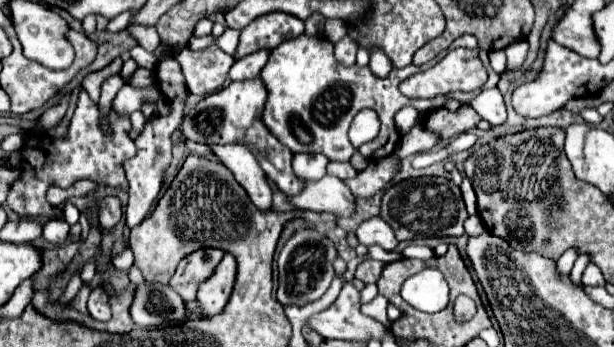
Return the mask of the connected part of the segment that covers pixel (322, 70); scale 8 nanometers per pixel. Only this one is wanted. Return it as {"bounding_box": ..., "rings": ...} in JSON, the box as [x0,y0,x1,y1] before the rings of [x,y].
{"bounding_box":[260,36,448,162],"rings":[[[298,36],[294,40],[288,40],[286,44],[280,44],[278,48],[274,48],[270,52],[270,58],[266,62],[266,66],[262,68],[260,72],[260,80],[264,82],[266,86],[266,92],[268,92],[268,100],[266,100],[266,106],[264,106],[264,112],[262,112],[262,122],[264,126],[286,146],[290,148],[292,152],[322,152],[326,154],[330,160],[340,160],[340,162],[348,162],[350,156],[354,154],[354,146],[348,138],[348,128],[350,128],[350,122],[352,118],[364,110],[364,108],[372,108],[378,118],[380,118],[380,132],[374,140],[362,144],[358,150],[364,158],[386,158],[390,154],[394,154],[396,146],[398,146],[398,134],[396,134],[396,128],[394,128],[394,114],[404,108],[404,106],[414,106],[416,110],[422,110],[422,112],[430,112],[430,110],[440,110],[444,108],[444,104],[448,102],[446,96],[442,98],[430,98],[430,100],[412,100],[412,98],[406,98],[400,90],[398,90],[398,84],[402,80],[406,80],[408,76],[412,74],[418,74],[418,72],[424,72],[426,68],[434,66],[445,56],[448,50],[444,50],[436,56],[433,60],[428,62],[426,66],[406,66],[402,70],[394,68],[390,72],[388,78],[378,78],[370,72],[370,68],[360,68],[360,66],[340,66],[336,60],[334,60],[334,46],[324,38],[324,36]]]}

